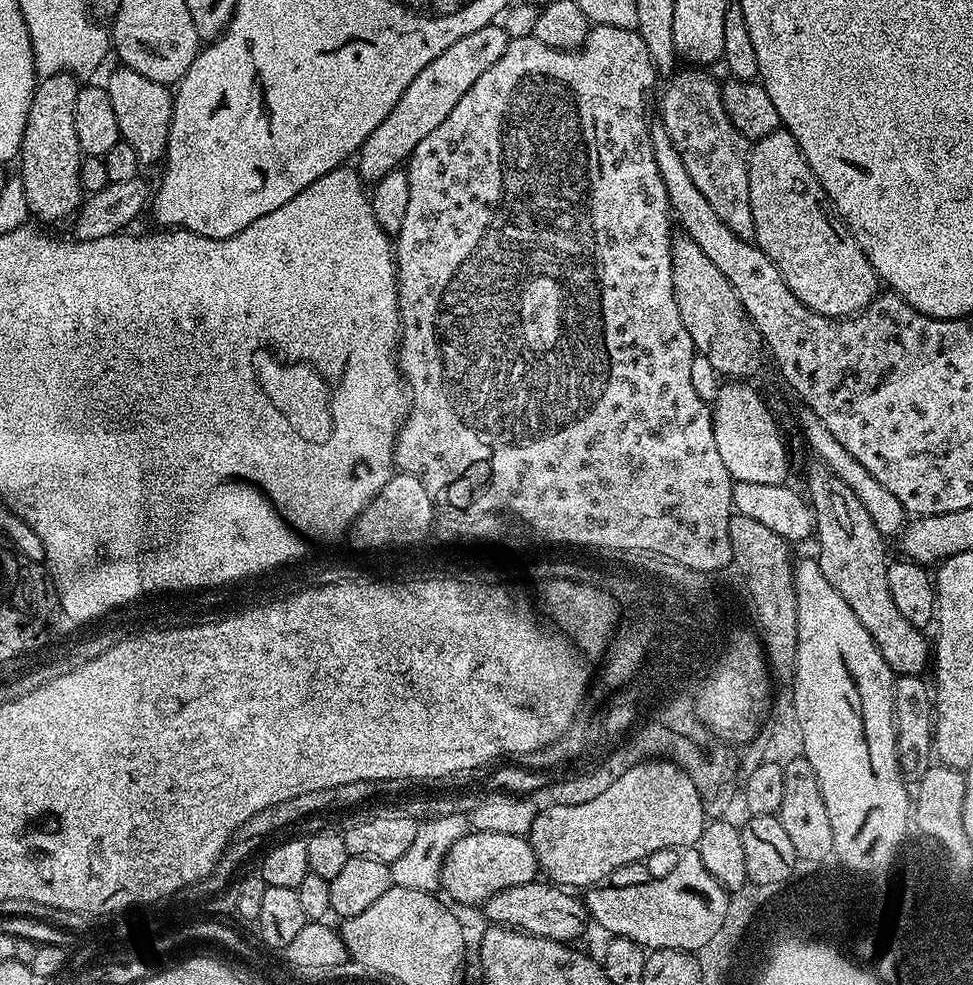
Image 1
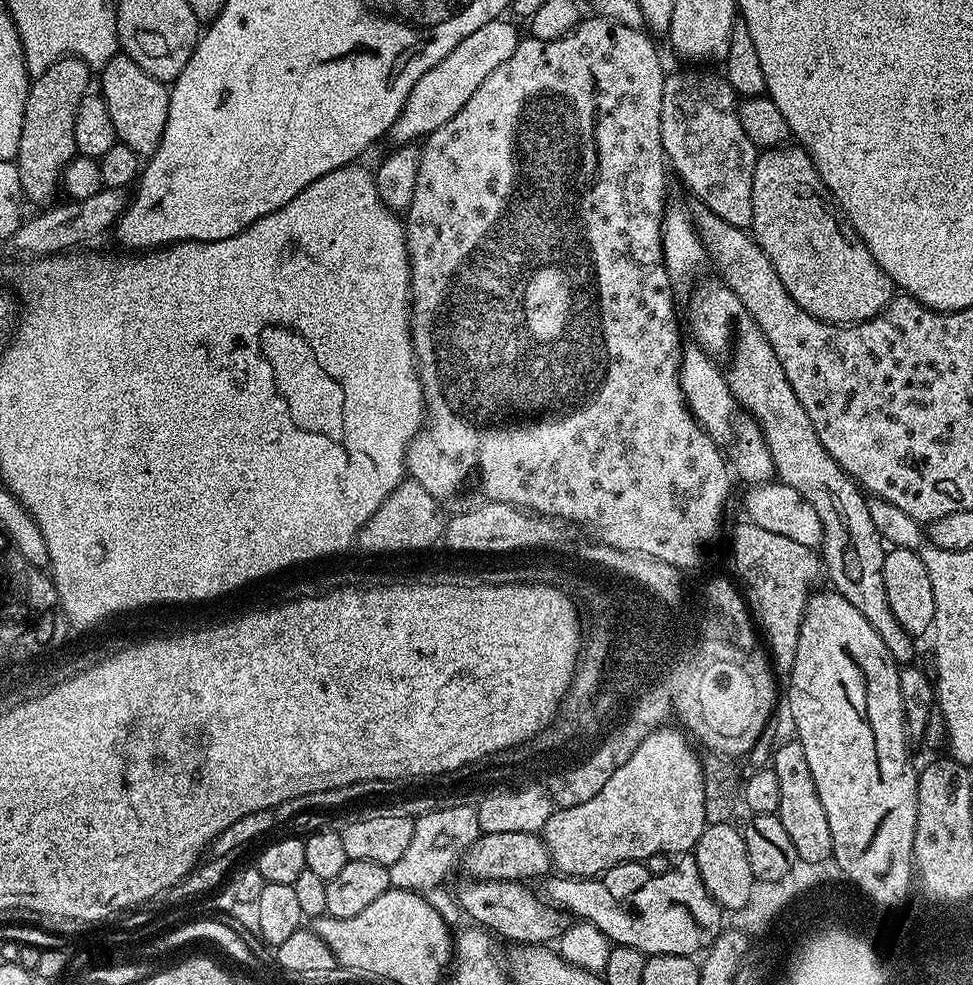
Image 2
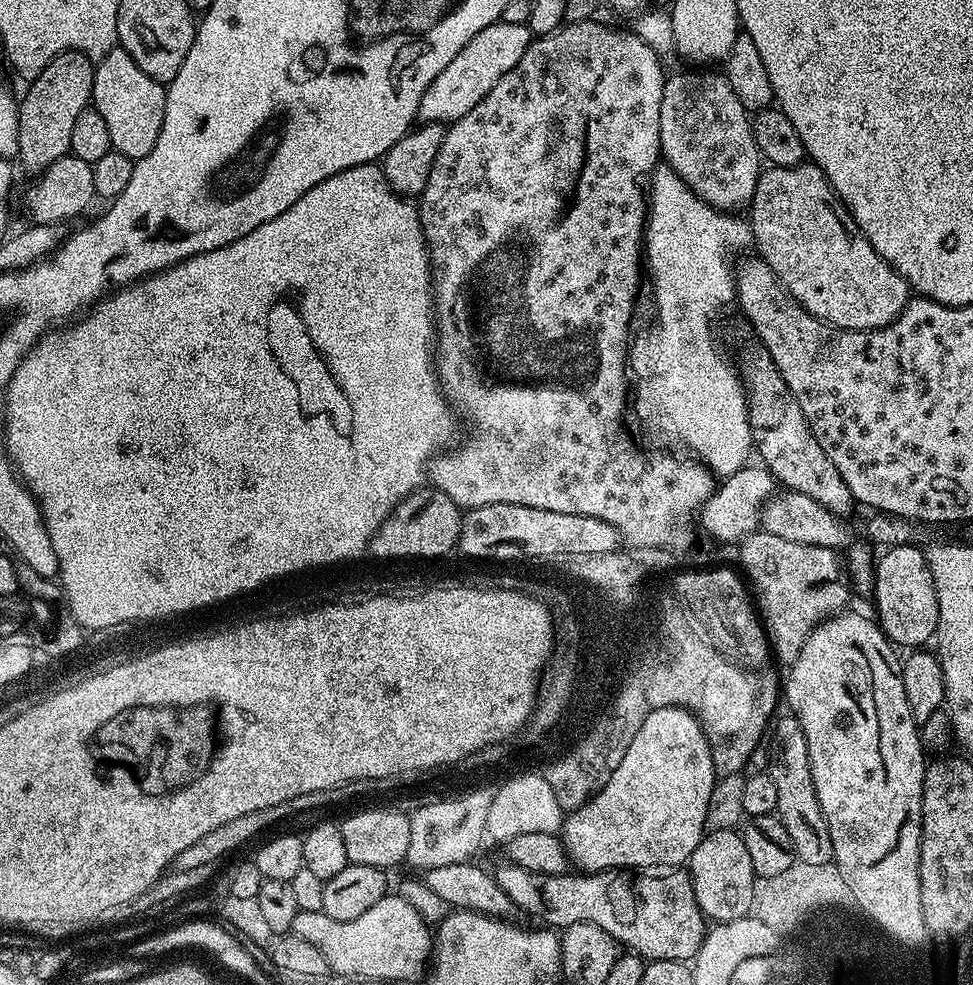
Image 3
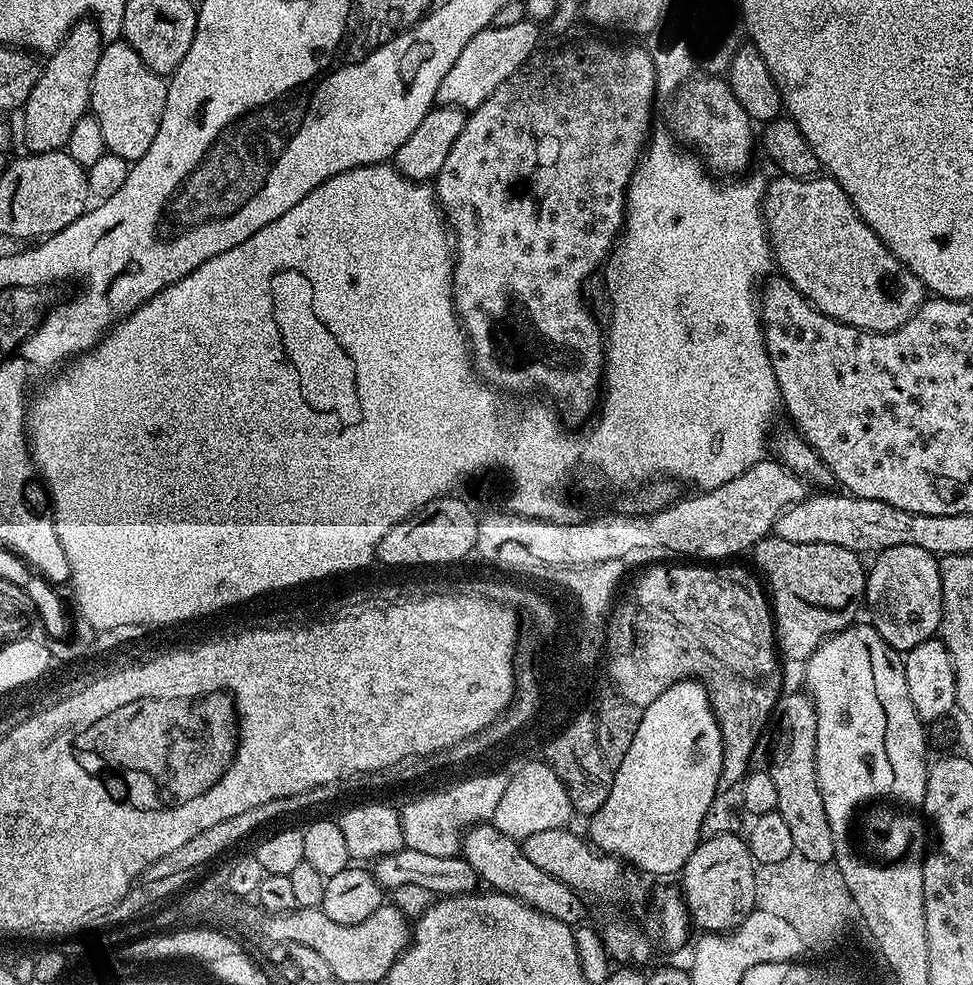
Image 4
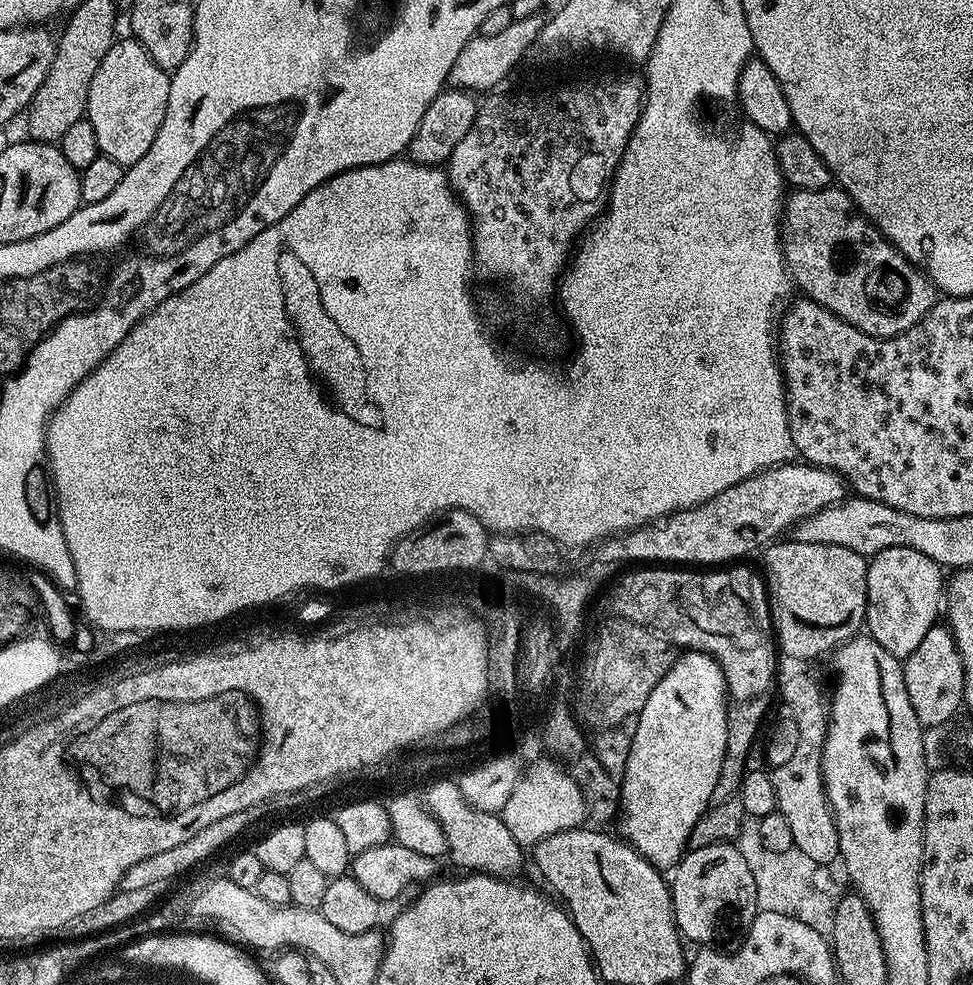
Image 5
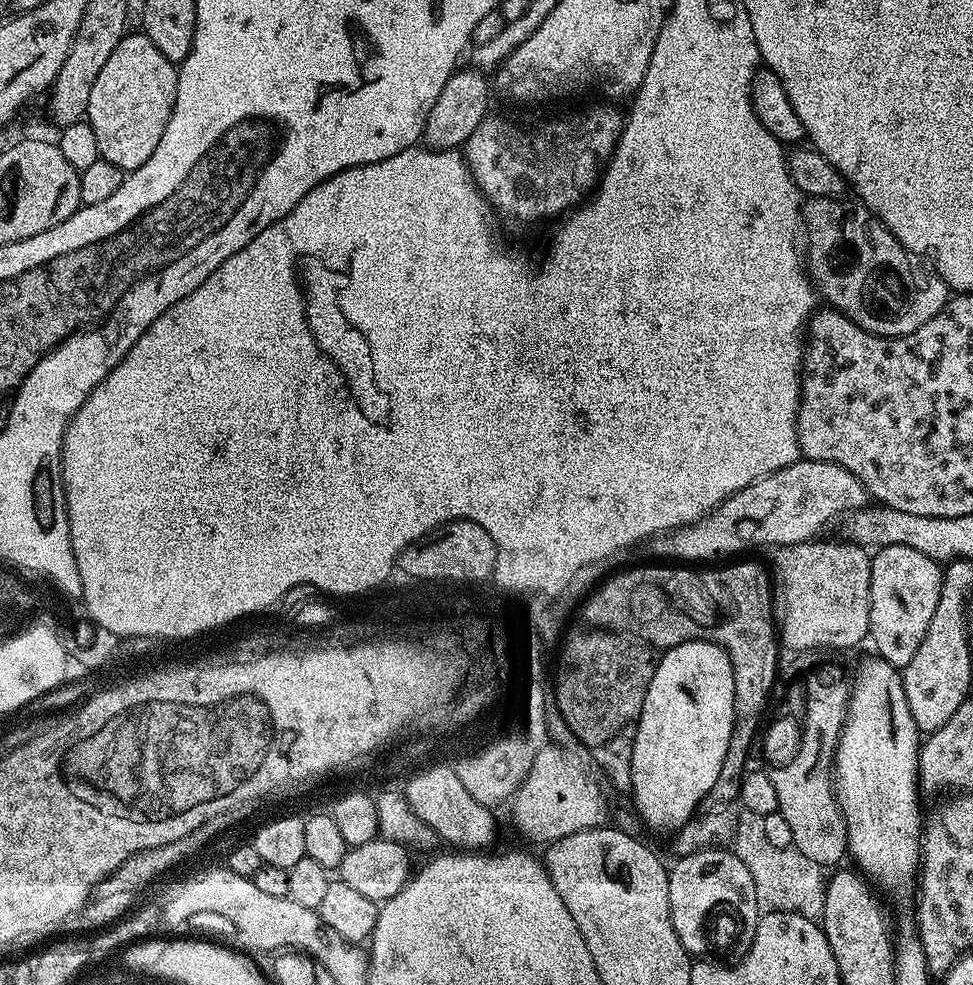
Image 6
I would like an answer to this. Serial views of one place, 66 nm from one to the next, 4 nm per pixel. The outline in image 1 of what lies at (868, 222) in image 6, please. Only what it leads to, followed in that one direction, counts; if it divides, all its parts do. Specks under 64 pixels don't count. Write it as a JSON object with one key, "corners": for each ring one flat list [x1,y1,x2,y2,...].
{"corners":[[783,126,776,129,775,132,766,134,766,138,755,141,751,145,748,154,749,164,749,202,751,213,754,218,754,243,756,247,766,254,766,258,770,258,770,262,774,262,774,266,782,274,782,278,786,282,786,286,790,286,790,290,797,296,801,302,810,310,814,310,823,316,835,316,837,318,852,318,857,312,863,312,878,295,878,277,874,266,870,266,870,262,866,258,866,254,862,250,862,246,858,246,858,242,850,234,850,230,844,225,844,221,836,215,835,211,828,203,828,196,824,193,824,188,818,182,818,178,810,170,810,166,806,162,806,158,802,154,802,150,798,146,798,142,794,138,794,134,790,134]]}

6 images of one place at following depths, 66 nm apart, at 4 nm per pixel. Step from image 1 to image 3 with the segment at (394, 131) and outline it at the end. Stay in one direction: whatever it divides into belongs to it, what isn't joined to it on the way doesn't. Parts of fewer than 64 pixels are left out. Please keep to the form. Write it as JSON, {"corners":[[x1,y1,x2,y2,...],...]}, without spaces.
{"corners":[[501,19,495,24,486,26,486,30,478,30,462,50,458,50,450,66,430,82,426,94,422,94,422,102,418,106,418,117,426,124,449,125,452,121,462,118,462,114,470,114,490,90,514,66,518,66,518,58,526,54,526,50,534,39,533,32,527,24,515,24]]}

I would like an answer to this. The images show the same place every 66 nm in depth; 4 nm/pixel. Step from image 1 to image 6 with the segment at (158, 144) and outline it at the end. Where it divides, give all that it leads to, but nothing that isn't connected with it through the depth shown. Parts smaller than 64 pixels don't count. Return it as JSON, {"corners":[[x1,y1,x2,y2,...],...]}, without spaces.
{"corners":[[125,34,120,39,118,46,114,46,114,54,110,54,102,70,98,70,98,78,94,78,94,86,90,86,90,98,86,105,86,119,94,130,101,160,118,166,127,174,138,170,138,166,154,154,154,146,158,146,158,138,162,138,162,130,166,130,166,122,176,101,177,75,177,65,166,59,148,36]]}

